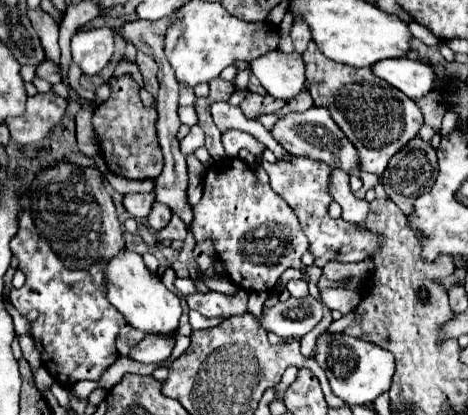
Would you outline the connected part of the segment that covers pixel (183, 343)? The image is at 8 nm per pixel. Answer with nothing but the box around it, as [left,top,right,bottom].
[159,336,190,366]

